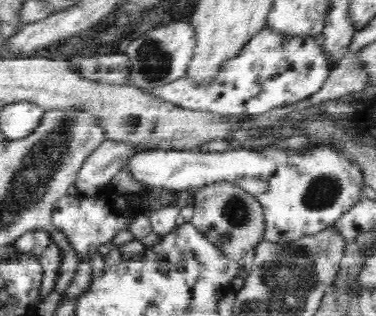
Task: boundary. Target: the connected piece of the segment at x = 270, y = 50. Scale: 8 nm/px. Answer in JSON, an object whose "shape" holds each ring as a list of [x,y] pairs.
{"shape":[[[266,27],[250,40],[250,44],[246,44],[246,48],[242,48],[242,56],[234,56],[234,60],[230,60],[210,84],[202,83],[202,88],[194,88],[185,75],[144,91],[184,109],[234,118],[252,117],[313,96],[322,88],[330,72],[320,38],[290,36]]]}

